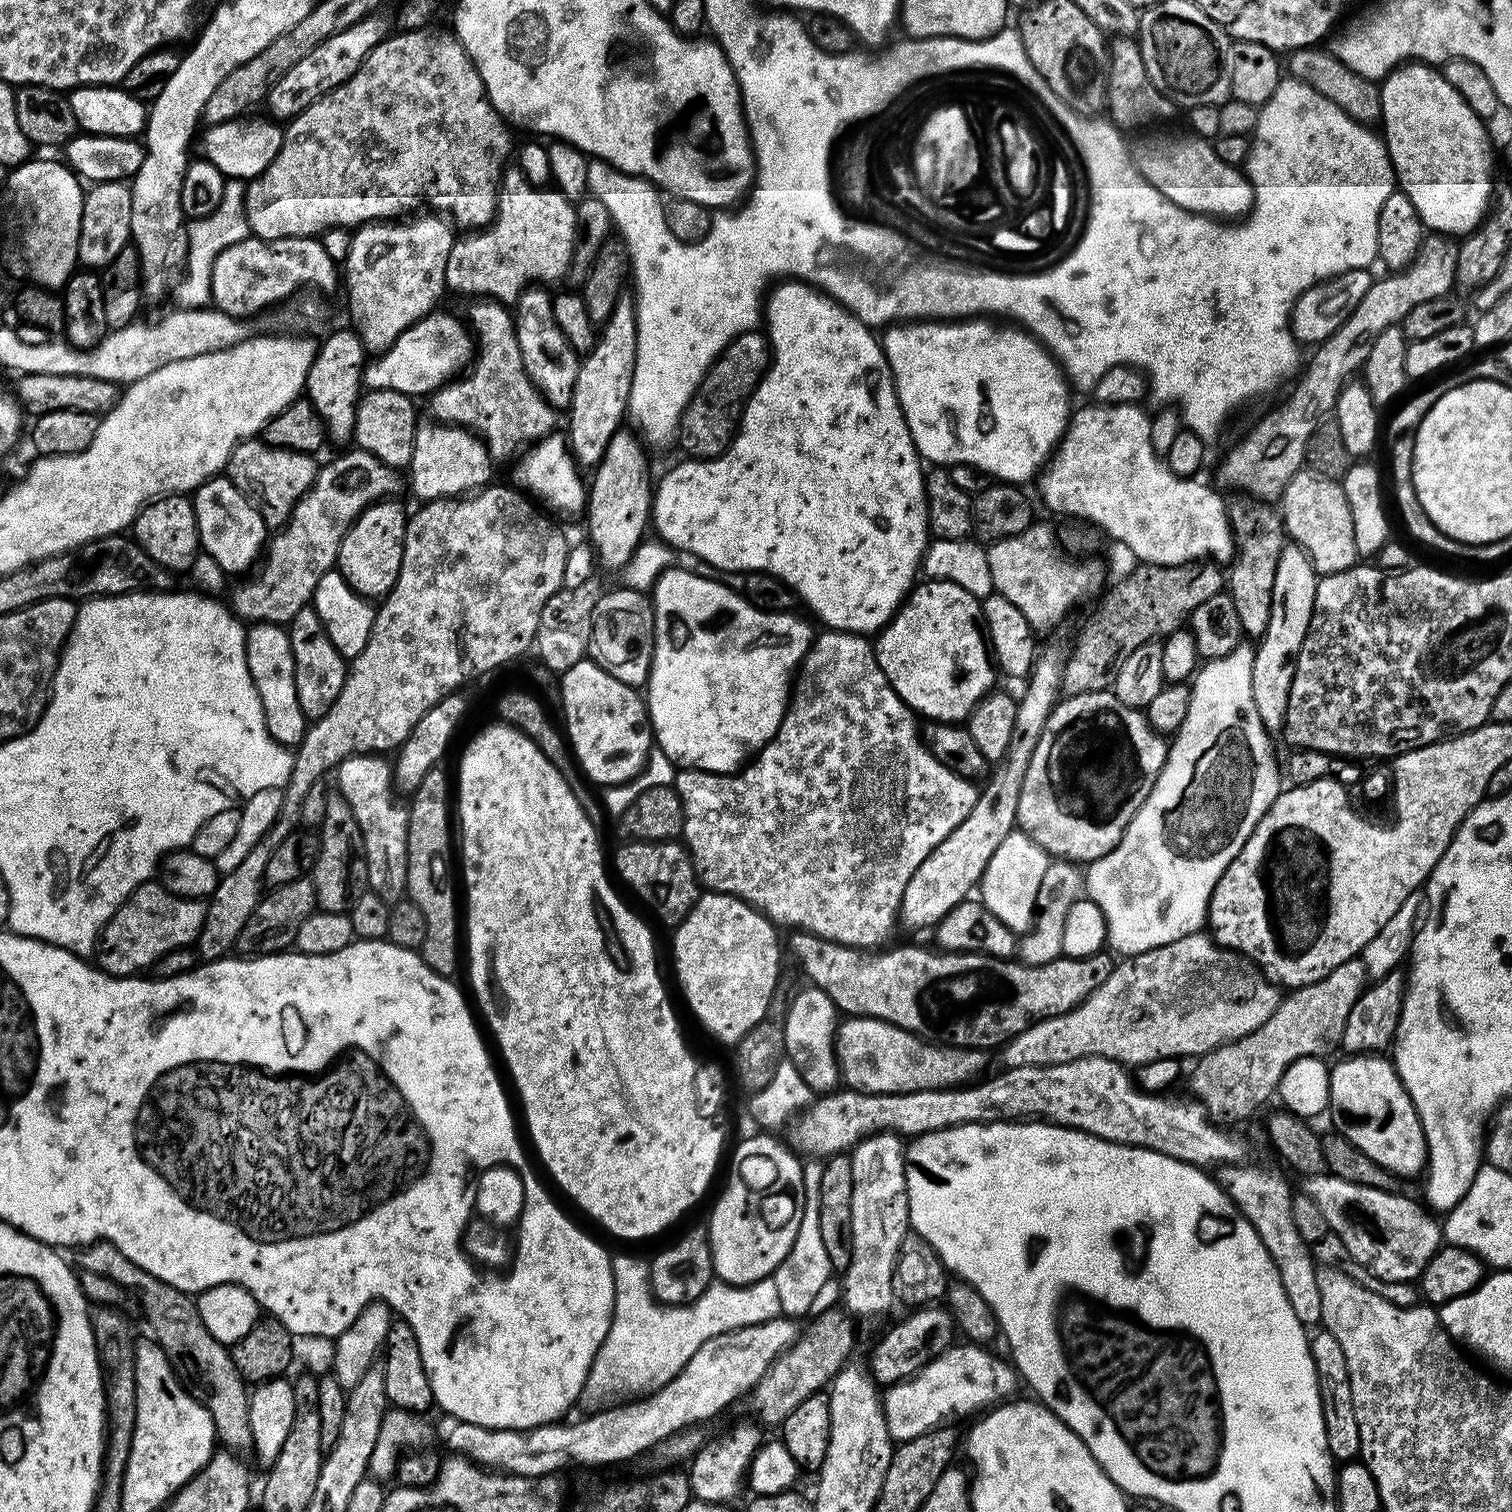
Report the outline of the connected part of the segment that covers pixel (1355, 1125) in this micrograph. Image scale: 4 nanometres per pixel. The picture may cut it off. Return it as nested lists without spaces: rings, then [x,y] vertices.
[[[1348,1054],[1335,1065],[1331,1065],[1331,1080],[1329,1082],[1330,1115],[1334,1123],[1335,1131],[1340,1135],[1350,1138],[1362,1154],[1374,1158],[1378,1166],[1382,1166],[1387,1172],[1391,1172],[1397,1178],[1403,1176],[1416,1176],[1425,1171],[1428,1162],[1428,1143],[1424,1137],[1424,1131],[1420,1125],[1420,1116],[1408,1091],[1404,1089],[1404,1083],[1396,1072],[1396,1065],[1391,1059],[1383,1060],[1380,1054]]]

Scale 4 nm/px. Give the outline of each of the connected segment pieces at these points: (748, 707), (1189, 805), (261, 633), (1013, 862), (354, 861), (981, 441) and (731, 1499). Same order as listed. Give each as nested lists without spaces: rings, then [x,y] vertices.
[[[667,567],[651,587],[650,599],[652,610],[656,613],[654,618],[656,641],[652,651],[652,669],[646,685],[646,707],[655,747],[664,752],[666,758],[670,758],[680,770],[719,772],[721,774],[735,773],[745,761],[755,757],[761,748],[765,748],[774,738],[776,731],[779,730],[780,723],[784,720],[784,713],[788,710],[790,685],[793,683],[794,673],[799,669],[804,655],[808,653],[808,647],[812,645],[814,631],[812,632],[811,626],[802,617],[796,616],[797,614],[792,612],[763,612],[761,608],[755,608],[739,591],[729,588],[726,583],[720,580],[719,582],[711,580],[708,576],[699,576],[698,573],[691,572],[688,568]]]
[[[1242,642],[1234,651],[1226,654],[1226,658],[1209,660],[1199,665],[1190,684],[1192,693],[1190,694],[1190,710],[1186,710],[1186,722],[1182,722],[1180,729],[1171,737],[1168,757],[1158,774],[1158,782],[1154,782],[1146,802],[1138,810],[1138,814],[1134,814],[1130,826],[1124,832],[1124,837],[1117,842],[1114,850],[1110,850],[1102,858],[1091,861],[1087,865],[1088,872],[1086,868],[1083,873],[1083,891],[1086,893],[1087,899],[1102,910],[1102,914],[1108,922],[1109,933],[1120,936],[1124,934],[1122,932],[1136,928],[1137,938],[1148,940],[1144,941],[1147,947],[1156,948],[1160,944],[1169,944],[1178,938],[1189,936],[1192,932],[1201,931],[1206,924],[1208,903],[1218,878],[1222,878],[1226,866],[1230,866],[1230,862],[1234,862],[1234,858],[1240,853],[1242,846],[1246,846],[1246,838],[1250,838],[1250,834],[1254,834],[1254,826],[1258,826],[1258,822],[1264,817],[1266,810],[1270,810],[1270,806],[1280,795],[1282,785],[1280,785],[1280,772],[1276,769],[1276,756],[1272,753],[1271,742],[1268,741],[1271,740],[1270,734],[1264,728],[1262,718],[1258,716],[1258,706],[1254,704],[1254,686],[1250,684],[1253,651],[1251,643]]]
[[[253,623],[244,638],[246,666],[262,702],[266,730],[285,748],[295,749],[306,731],[306,718],[298,706],[298,690],[294,686],[294,654],[290,650],[287,631],[278,624]]]
[[[1013,830],[994,850],[984,871],[982,903],[1004,923],[1005,929],[1023,934],[1032,927],[1034,913],[1038,908],[1038,887],[1042,884],[1042,877],[1046,874],[1049,863],[1050,857],[1045,849],[1019,830]]]
[[[339,794],[329,795],[326,818],[319,826],[320,849],[310,879],[321,912],[348,912],[369,891],[364,843],[358,822],[353,820],[350,806]]]
[[[964,318],[959,322],[937,322],[935,320],[897,322],[883,333],[885,336],[882,336],[882,347],[885,357],[888,359],[888,368],[892,372],[892,382],[896,385],[896,397],[900,403],[900,409],[906,418],[906,426],[910,430],[910,438],[914,438],[914,446],[921,457],[932,466],[965,464],[971,468],[977,468],[979,472],[984,473],[985,477],[1020,486],[1025,483],[1023,480],[1030,479],[1032,475],[1033,479],[1038,470],[1043,469],[1053,451],[1054,440],[1044,436],[1042,429],[1036,428],[1036,416],[1041,416],[1048,428],[1058,427],[1057,429],[1059,429],[1061,427],[1062,421],[1065,419],[1064,384],[1060,381],[1059,374],[1061,375],[1061,373],[1057,371],[1058,365],[1052,353],[1043,344],[1038,341],[1030,341],[1026,336],[1005,334],[1006,328],[1002,325],[1005,323],[991,324],[991,322],[993,321],[988,318]]]
[[[755,1423],[753,1424],[734,1425],[729,1432],[722,1433],[717,1440],[709,1439],[692,1457],[686,1468],[688,1490],[697,1501],[731,1506],[739,1498],[740,1491],[745,1491],[748,1468],[762,1443],[759,1432],[761,1429]]]

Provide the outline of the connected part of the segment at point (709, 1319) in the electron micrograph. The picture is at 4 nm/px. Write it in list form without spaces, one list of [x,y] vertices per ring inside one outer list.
[[[612,1256],[612,1273],[614,1274],[614,1310],[612,1311],[612,1321],[610,1322],[610,1330],[606,1334],[606,1338],[602,1342],[602,1346],[598,1346],[598,1354],[594,1358],[594,1362],[590,1366],[590,1374],[584,1383],[584,1391],[582,1393],[583,1403],[596,1404],[592,1406],[600,1406],[603,1400],[610,1400],[612,1402],[615,1396],[626,1396],[628,1398],[631,1392],[640,1392],[636,1394],[644,1394],[649,1391],[653,1386],[659,1385],[661,1381],[672,1380],[676,1375],[681,1372],[686,1366],[686,1362],[690,1362],[690,1358],[698,1350],[698,1346],[702,1346],[702,1342],[706,1342],[715,1336],[721,1336],[727,1332],[732,1332],[735,1328],[745,1328],[746,1326],[754,1326],[755,1324],[764,1324],[767,1320],[777,1319],[781,1315],[781,1308],[779,1304],[778,1291],[775,1282],[772,1278],[766,1280],[759,1280],[747,1286],[737,1286],[734,1284],[725,1284],[723,1282],[712,1282],[704,1293],[691,1304],[678,1304],[675,1306],[665,1307],[659,1300],[656,1299],[652,1293],[652,1286],[649,1280],[649,1265],[642,1262],[636,1256]]]

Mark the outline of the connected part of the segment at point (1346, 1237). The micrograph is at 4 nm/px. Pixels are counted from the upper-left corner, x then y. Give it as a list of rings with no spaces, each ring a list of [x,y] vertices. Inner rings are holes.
[[[1331,1174],[1313,1176],[1307,1184],[1309,1198],[1316,1203],[1327,1227],[1342,1238],[1342,1246],[1346,1246],[1370,1274],[1386,1282],[1419,1281],[1430,1258],[1442,1247],[1441,1221],[1419,1199],[1358,1186]]]

